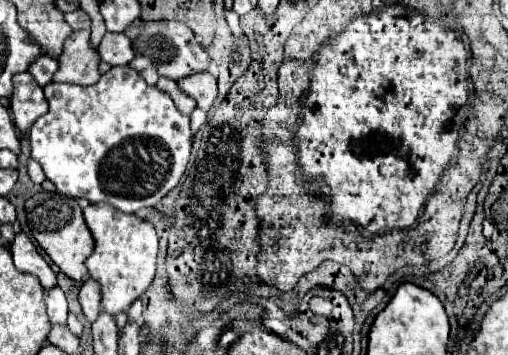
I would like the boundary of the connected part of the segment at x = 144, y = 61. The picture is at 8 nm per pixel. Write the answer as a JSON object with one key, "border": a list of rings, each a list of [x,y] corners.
{"border":[[[136,56],[128,66],[135,68],[135,70],[143,76],[143,80],[145,80],[149,86],[155,86],[155,84],[157,84],[159,76],[157,76],[157,72],[155,72],[155,65],[152,59],[148,56]]]}

